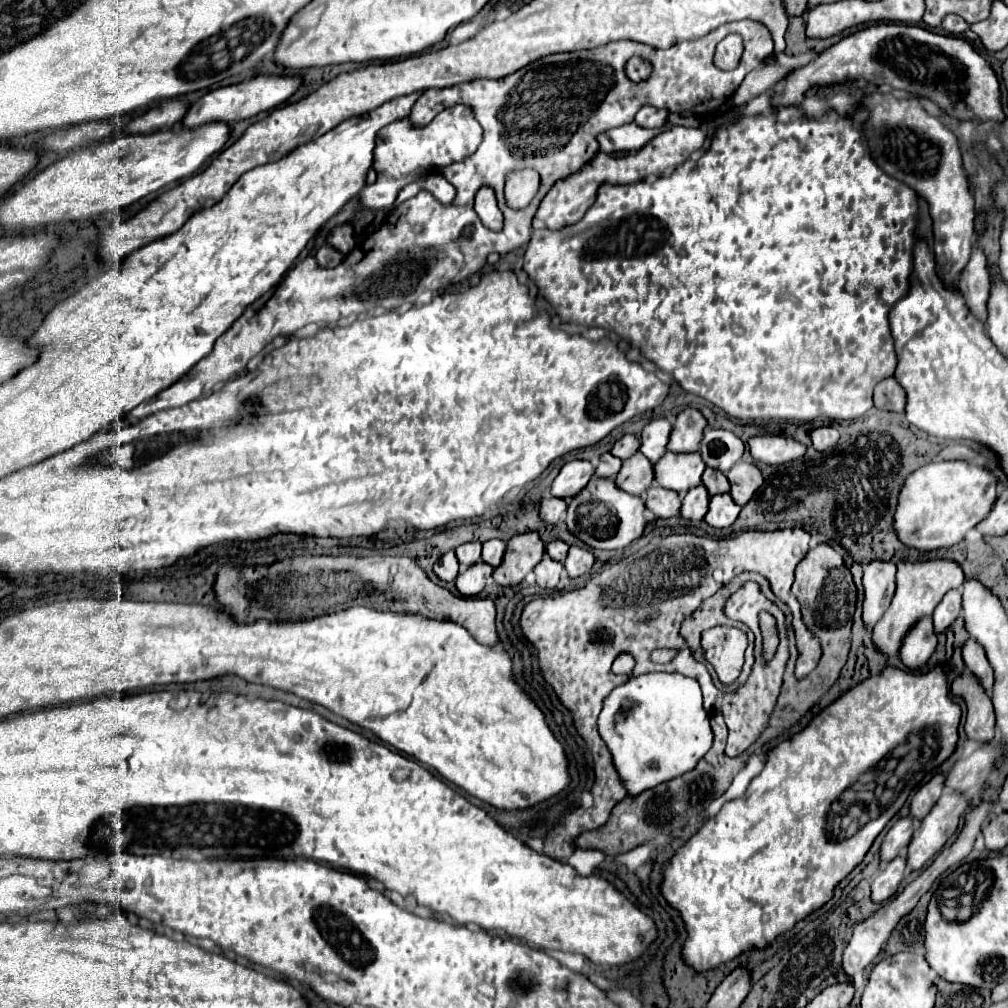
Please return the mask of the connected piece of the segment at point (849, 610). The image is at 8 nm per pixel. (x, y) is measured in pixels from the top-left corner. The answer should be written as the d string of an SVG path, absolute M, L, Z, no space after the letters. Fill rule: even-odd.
M820 544L812 548L802 562L796 566L796 582L794 582L794 596L798 598L802 606L802 620L804 624L818 636L822 646L822 658L818 662L818 668L814 670L812 678L796 680L790 676L790 672L784 676L782 692L778 696L774 712L778 716L772 718L774 728L782 728L782 734L788 732L794 724L800 722L800 718L828 692L828 688L838 680L842 666L848 658L848 646L850 646L850 628L852 628L852 616L856 608L856 586L852 582L850 570L844 566L844 560L838 552L834 552L828 544Z

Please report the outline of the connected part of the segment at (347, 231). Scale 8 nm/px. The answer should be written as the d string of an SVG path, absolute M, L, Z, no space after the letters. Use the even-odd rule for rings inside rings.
M344 224L344 226L336 226L330 236L328 236L328 244L338 248L342 254L348 254L348 250L352 250L352 246L356 246L356 240L354 240L354 230L352 226Z

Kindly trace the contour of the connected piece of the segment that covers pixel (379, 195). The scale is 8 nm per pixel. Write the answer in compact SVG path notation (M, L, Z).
M468 106L446 108L422 128L416 128L410 122L410 118L402 118L402 120L396 120L384 126L376 136L376 146L374 146L372 166L380 166L378 180L360 192L360 208L362 210L382 210L384 206L386 208L394 206L398 192L406 184L418 180L420 176L428 172L440 170L444 166L450 166L454 162L468 158L468 154L472 154L478 148L480 140L482 140L480 124L476 122Z

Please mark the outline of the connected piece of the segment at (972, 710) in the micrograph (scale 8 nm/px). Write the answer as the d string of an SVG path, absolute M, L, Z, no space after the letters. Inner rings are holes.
M964 670L958 678L954 678L952 694L960 696L968 706L968 716L966 716L966 726L964 726L968 738L992 742L996 734L994 732L996 714L994 714L992 698L990 694L986 694L980 680L970 670Z

